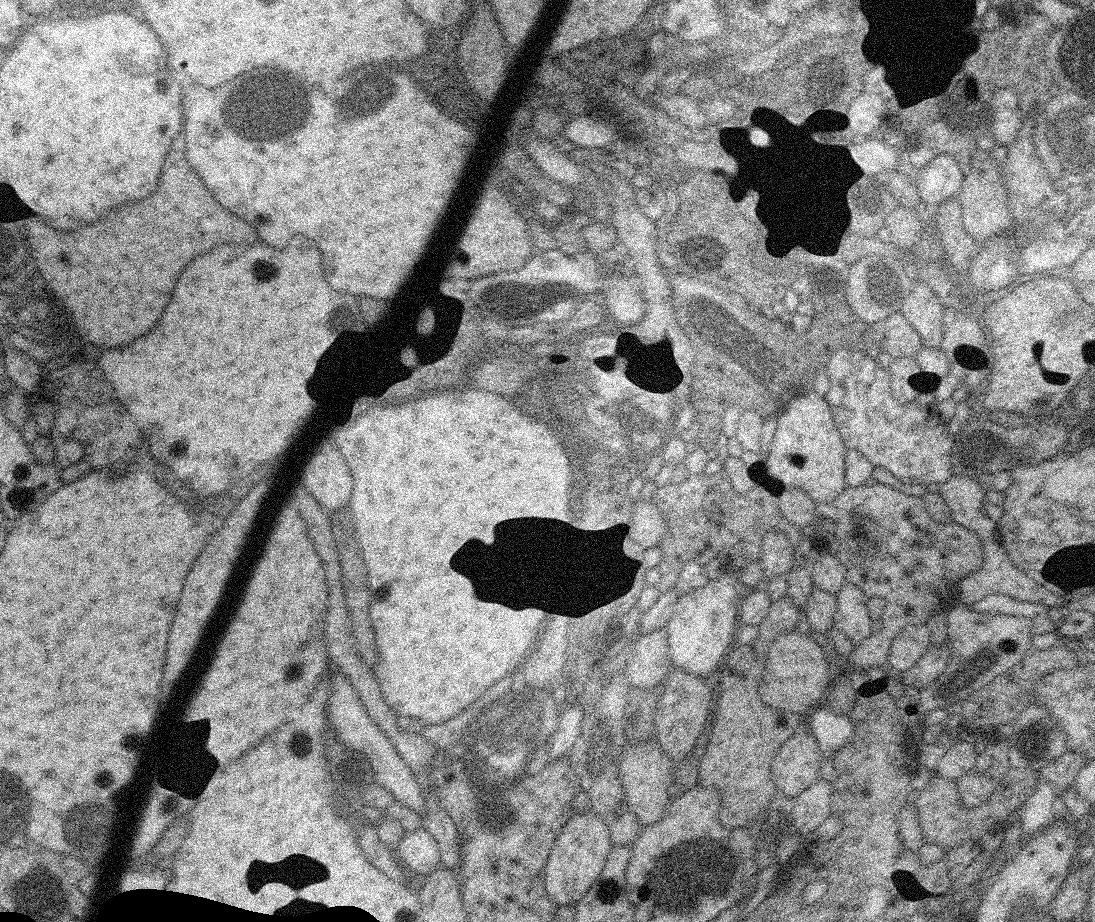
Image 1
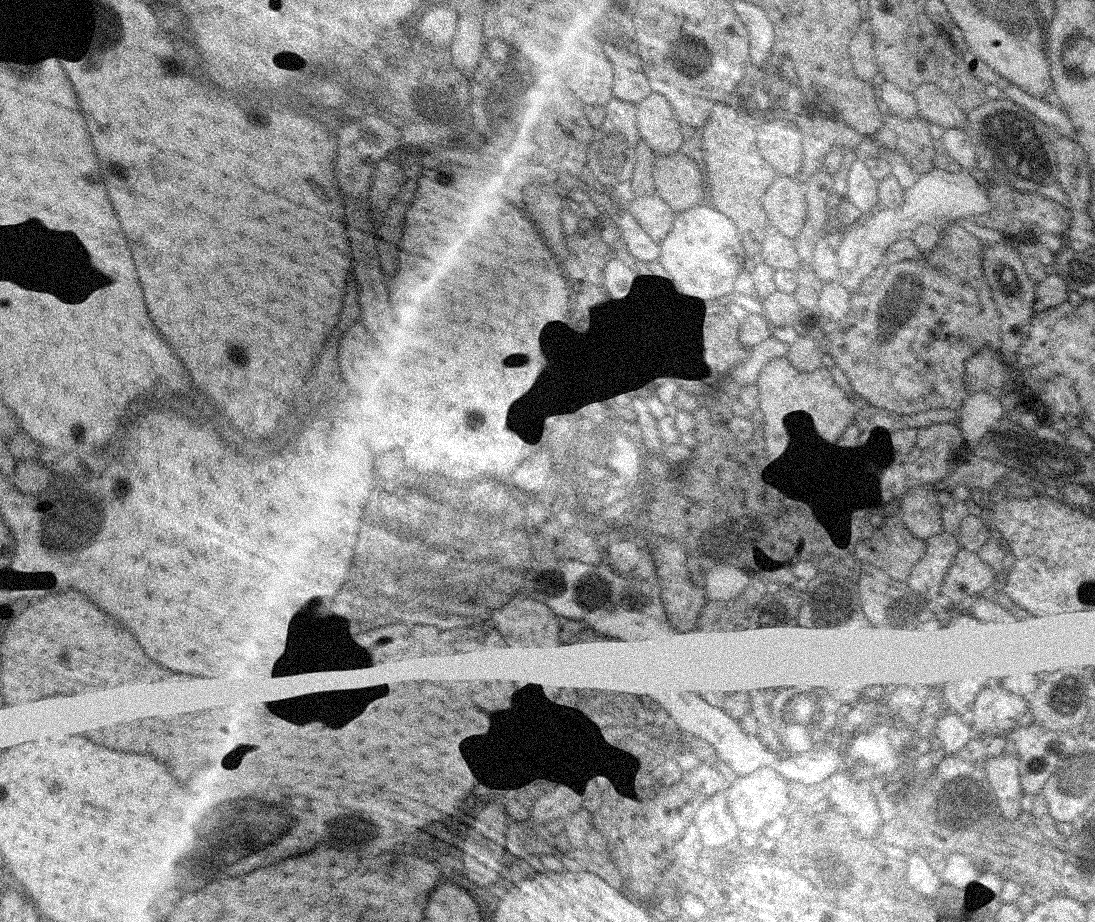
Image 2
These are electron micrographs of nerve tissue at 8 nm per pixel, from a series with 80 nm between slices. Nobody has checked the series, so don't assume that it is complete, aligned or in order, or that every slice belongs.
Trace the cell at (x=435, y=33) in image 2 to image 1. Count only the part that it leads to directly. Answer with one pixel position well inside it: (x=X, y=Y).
(x=421, y=855)

